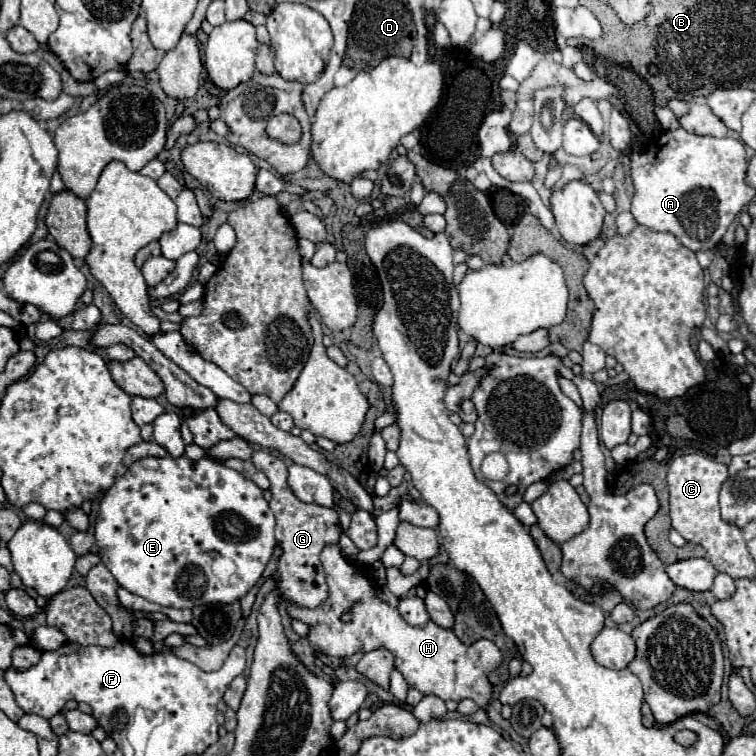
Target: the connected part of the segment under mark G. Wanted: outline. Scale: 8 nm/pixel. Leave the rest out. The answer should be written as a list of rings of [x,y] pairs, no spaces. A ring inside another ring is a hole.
[[[255,451],[251,461],[271,481],[273,497],[269,501],[269,507],[277,521],[275,539],[283,551],[277,561],[277,571],[273,573],[273,579],[283,599],[307,609],[315,609],[323,605],[329,595],[329,589],[325,583],[325,571],[323,571],[319,555],[325,547],[339,543],[339,537],[343,533],[339,525],[339,513],[333,507],[319,507],[315,503],[303,503],[301,499],[297,499],[287,485],[287,465],[281,459],[269,455],[267,451]]]

